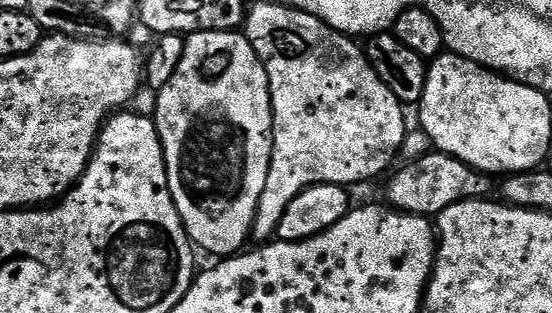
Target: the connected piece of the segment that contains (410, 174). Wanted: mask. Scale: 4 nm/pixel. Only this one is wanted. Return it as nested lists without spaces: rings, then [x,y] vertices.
[[[441,152],[428,153],[415,162],[406,162],[400,166],[389,175],[391,178],[386,186],[385,201],[404,214],[437,216],[444,212],[444,208],[457,202],[489,199],[493,195],[490,193],[496,190],[496,182],[491,175],[473,170],[468,164]]]

